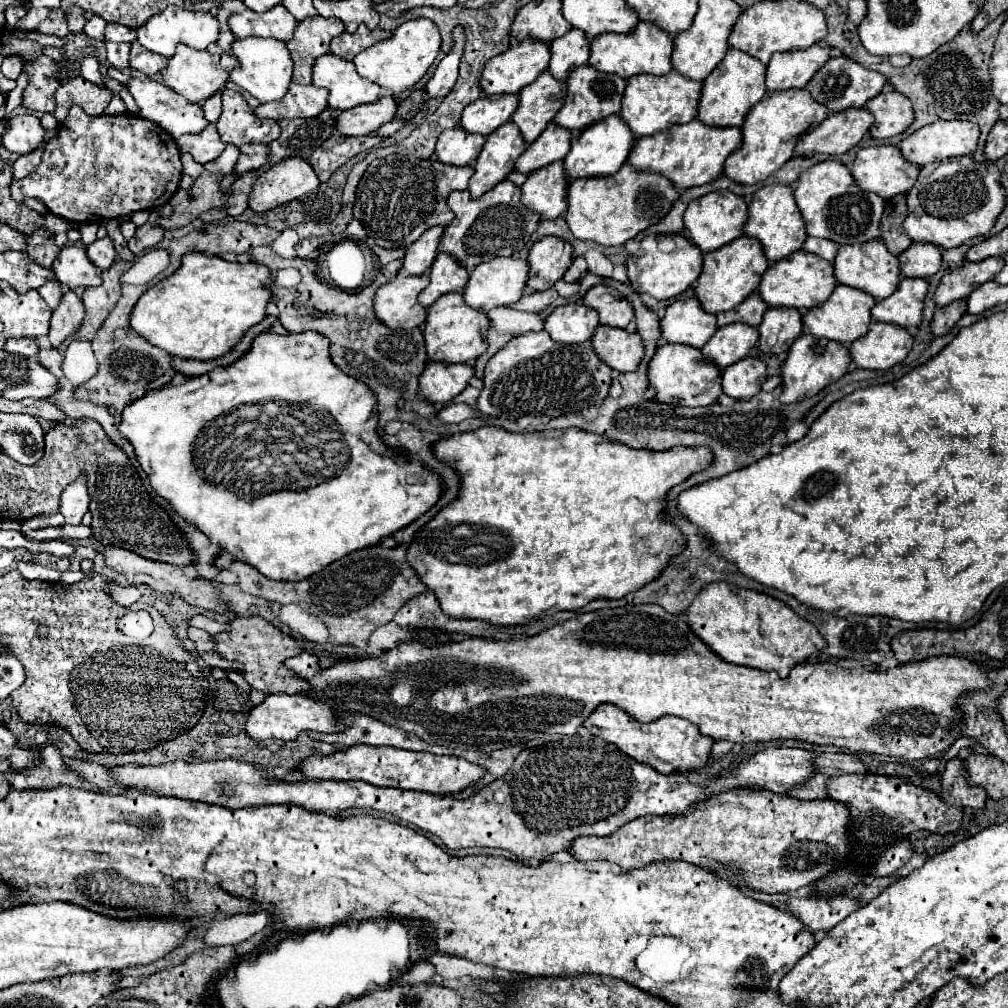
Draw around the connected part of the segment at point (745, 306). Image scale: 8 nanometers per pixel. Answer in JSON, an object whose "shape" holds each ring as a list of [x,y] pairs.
{"shape":[[[753,292],[737,308],[719,312],[717,314],[717,322],[719,322],[719,326],[733,324],[733,322],[745,322],[745,324],[751,324],[751,326],[757,328],[761,324],[761,320],[763,320],[763,314],[765,314],[767,308],[769,306],[761,300],[761,296],[757,292]]]}

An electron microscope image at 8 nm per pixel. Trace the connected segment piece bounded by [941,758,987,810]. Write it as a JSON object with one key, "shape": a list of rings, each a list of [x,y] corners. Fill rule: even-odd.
{"shape":[[[953,758],[949,760],[943,776],[941,776],[941,800],[947,806],[969,806],[969,808],[983,808],[985,806],[985,792],[981,792],[981,788],[969,788],[969,784],[965,784],[965,778],[961,776],[961,768],[963,762]]]}

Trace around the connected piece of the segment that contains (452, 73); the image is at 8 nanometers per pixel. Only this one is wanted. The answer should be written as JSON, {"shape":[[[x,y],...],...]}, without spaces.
{"shape":[[[455,28],[453,34],[455,34],[453,50],[439,62],[435,74],[431,76],[431,80],[425,86],[425,92],[429,98],[445,98],[457,80],[457,70],[459,70],[459,60],[461,60],[459,50],[463,50],[463,32],[461,28]]]}

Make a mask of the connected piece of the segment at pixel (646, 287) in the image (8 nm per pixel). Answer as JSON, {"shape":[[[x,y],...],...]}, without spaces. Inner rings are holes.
{"shape":[[[681,234],[669,236],[647,236],[643,240],[643,254],[631,256],[627,262],[629,284],[633,288],[643,288],[643,294],[649,294],[657,300],[667,300],[685,292],[701,274],[703,252],[691,244],[689,238]]]}

